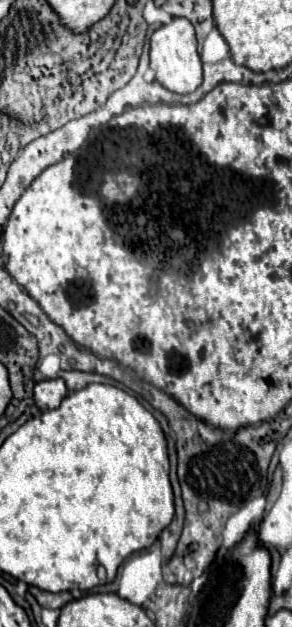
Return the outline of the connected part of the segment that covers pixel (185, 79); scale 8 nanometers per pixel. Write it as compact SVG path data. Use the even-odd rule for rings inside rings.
M173 18L169 24L161 26L153 32L149 42L149 58L151 70L155 72L155 80L177 94L191 94L201 84L201 58L197 54L197 38L193 24L185 18Z

